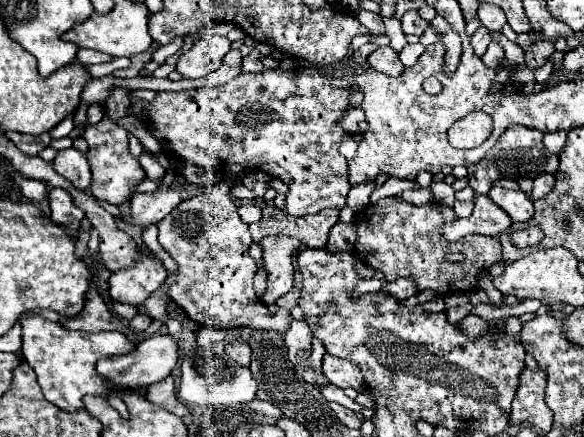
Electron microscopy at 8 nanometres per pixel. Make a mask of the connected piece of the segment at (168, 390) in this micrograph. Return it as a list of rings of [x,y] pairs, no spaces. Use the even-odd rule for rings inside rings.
[[[167,376],[165,380],[153,384],[147,388],[147,400],[171,414],[177,414],[179,418],[187,418],[191,414],[191,410],[179,402],[177,394],[175,394],[175,382],[171,376]]]

